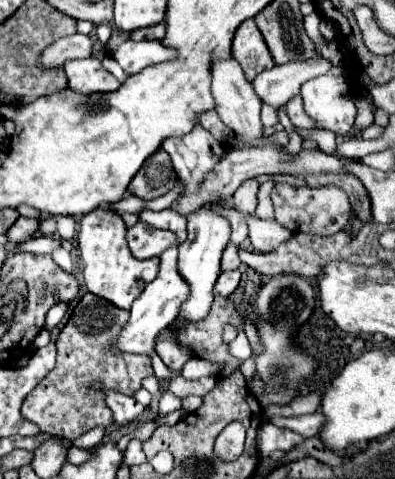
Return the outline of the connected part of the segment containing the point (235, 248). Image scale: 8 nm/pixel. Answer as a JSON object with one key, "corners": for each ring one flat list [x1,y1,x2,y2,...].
{"corners":[[228,243,222,255,222,269,238,269,240,267,240,245,236,243]]}

